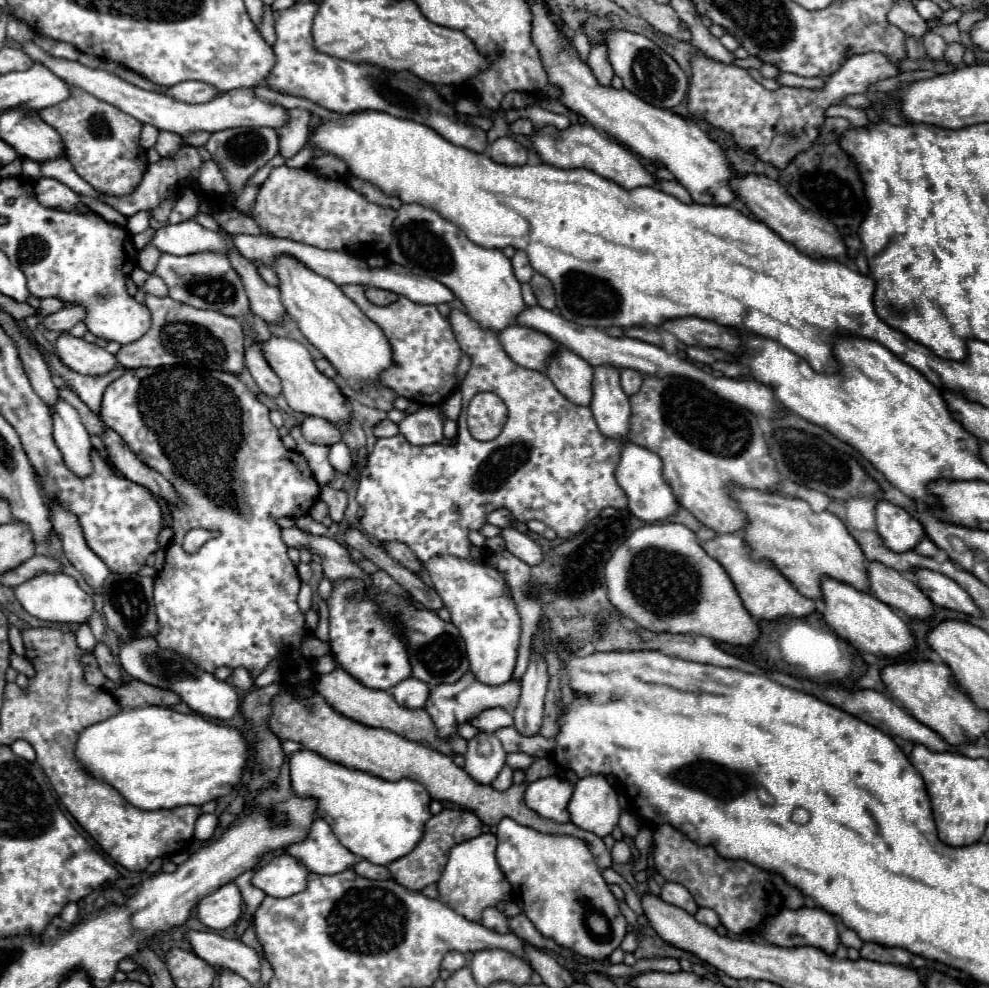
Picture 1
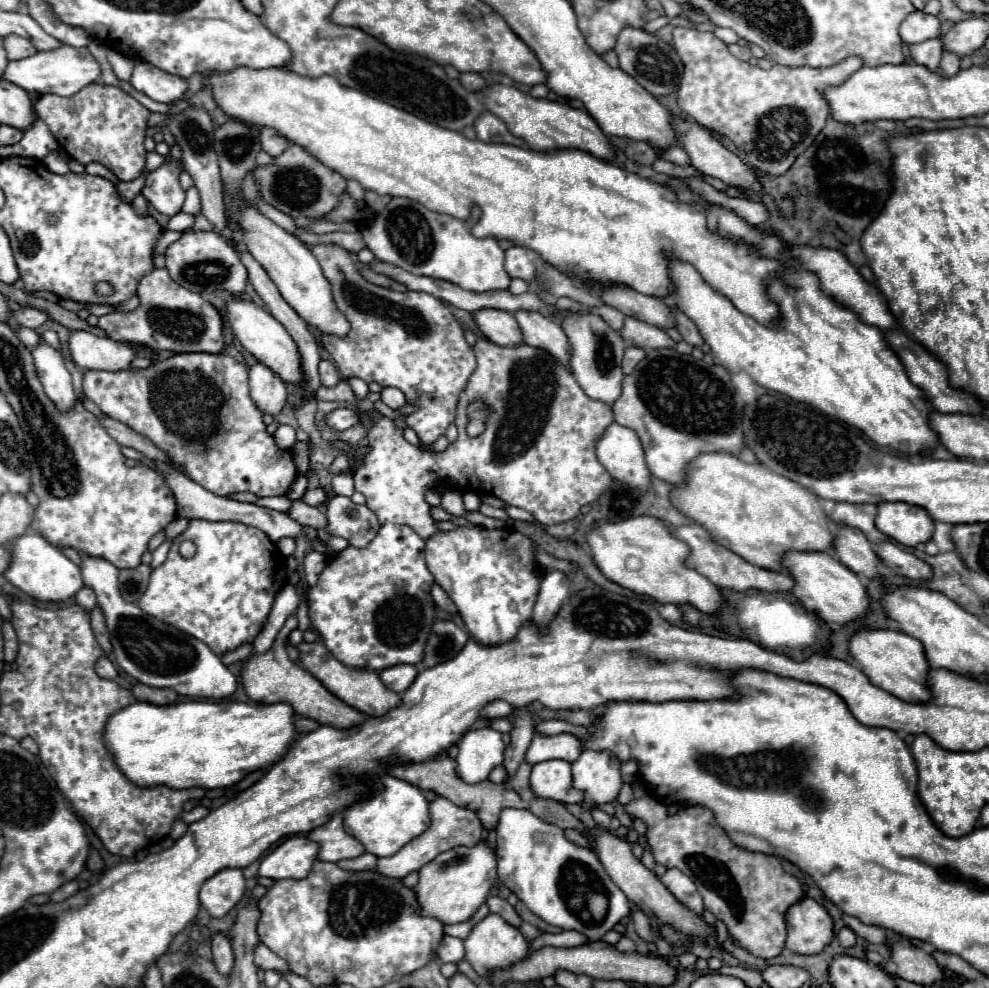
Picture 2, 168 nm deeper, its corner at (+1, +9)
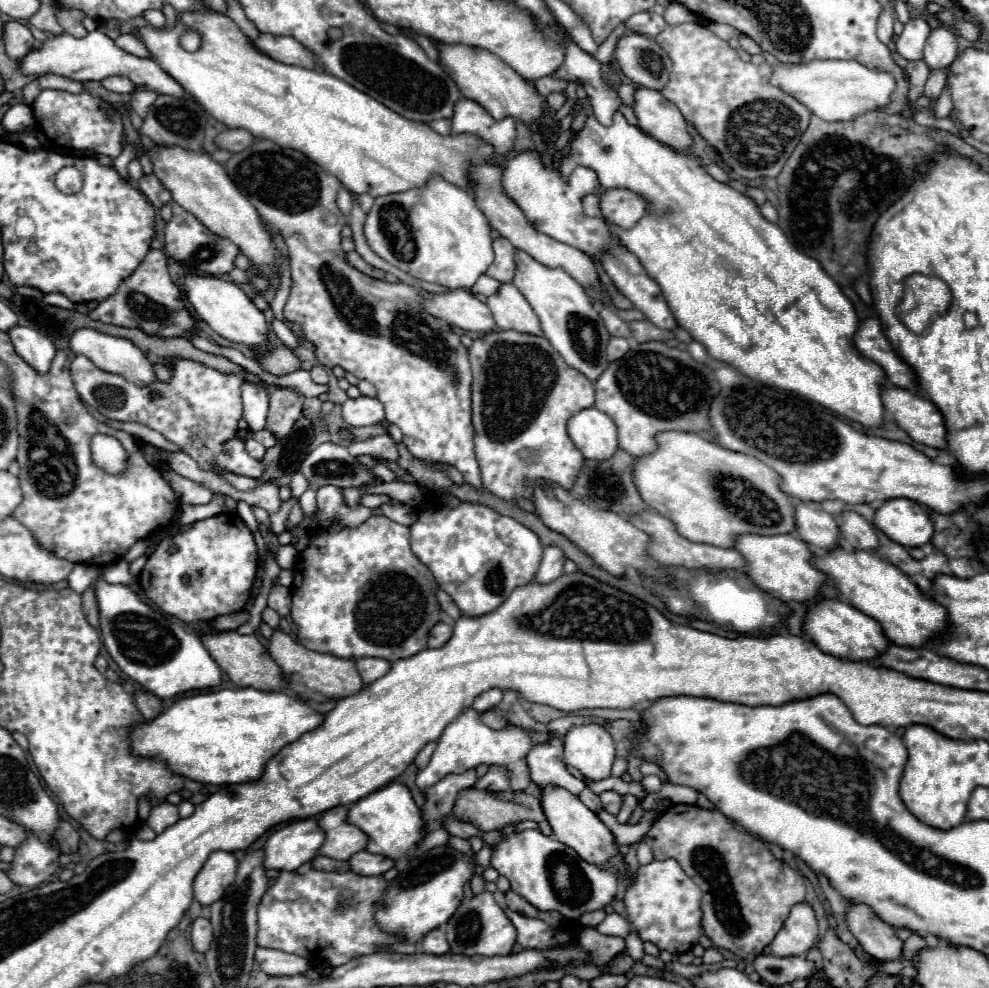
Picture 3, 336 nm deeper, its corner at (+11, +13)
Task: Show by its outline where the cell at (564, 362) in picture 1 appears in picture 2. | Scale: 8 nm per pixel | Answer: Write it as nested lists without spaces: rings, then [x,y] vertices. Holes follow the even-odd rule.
[[[514,311],[512,315],[520,325],[522,339],[526,345],[542,347],[558,361],[568,365],[570,359],[568,339],[558,323],[554,323],[550,317],[542,315],[540,311]]]

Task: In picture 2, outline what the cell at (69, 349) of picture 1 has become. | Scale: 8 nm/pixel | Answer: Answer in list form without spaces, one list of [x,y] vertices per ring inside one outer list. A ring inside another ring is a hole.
[[[90,331],[70,333],[70,355],[74,363],[82,369],[102,369],[102,371],[124,371],[136,351],[130,345],[118,343],[108,337],[98,337]]]

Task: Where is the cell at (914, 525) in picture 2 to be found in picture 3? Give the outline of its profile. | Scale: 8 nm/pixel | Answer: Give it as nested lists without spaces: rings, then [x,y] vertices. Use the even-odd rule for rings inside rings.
[[[888,499],[876,509],[874,525],[904,547],[922,547],[932,539],[934,525],[924,507],[912,499]]]

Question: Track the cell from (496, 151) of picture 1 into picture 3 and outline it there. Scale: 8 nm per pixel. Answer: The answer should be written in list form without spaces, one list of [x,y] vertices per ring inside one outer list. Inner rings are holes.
[[[462,99],[456,103],[456,115],[452,117],[452,133],[474,133],[496,147],[498,155],[506,155],[516,139],[514,119],[492,119],[484,107],[476,101]]]

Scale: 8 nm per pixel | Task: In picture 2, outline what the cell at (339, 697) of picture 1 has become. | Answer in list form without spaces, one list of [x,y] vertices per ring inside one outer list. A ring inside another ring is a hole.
[[[314,641],[314,643],[300,643],[296,647],[300,651],[300,659],[298,665],[304,667],[310,675],[314,675],[334,697],[338,697],[340,701],[344,701],[346,705],[350,705],[352,709],[364,713],[364,715],[372,715],[372,717],[380,717],[386,711],[390,711],[392,707],[396,707],[400,703],[400,695],[390,691],[378,677],[376,671],[370,669],[354,669],[354,667],[346,667],[344,663],[340,663],[338,659],[334,659],[330,655],[330,651],[324,647],[322,641]]]

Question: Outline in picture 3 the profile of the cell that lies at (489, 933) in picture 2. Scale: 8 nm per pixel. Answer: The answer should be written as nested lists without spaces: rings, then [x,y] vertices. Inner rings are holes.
[[[484,891],[470,901],[464,901],[458,911],[452,915],[452,919],[446,923],[446,939],[450,943],[452,953],[464,953],[464,955],[510,955],[512,947],[516,943],[516,929],[504,915],[502,907],[496,903],[494,895]]]

